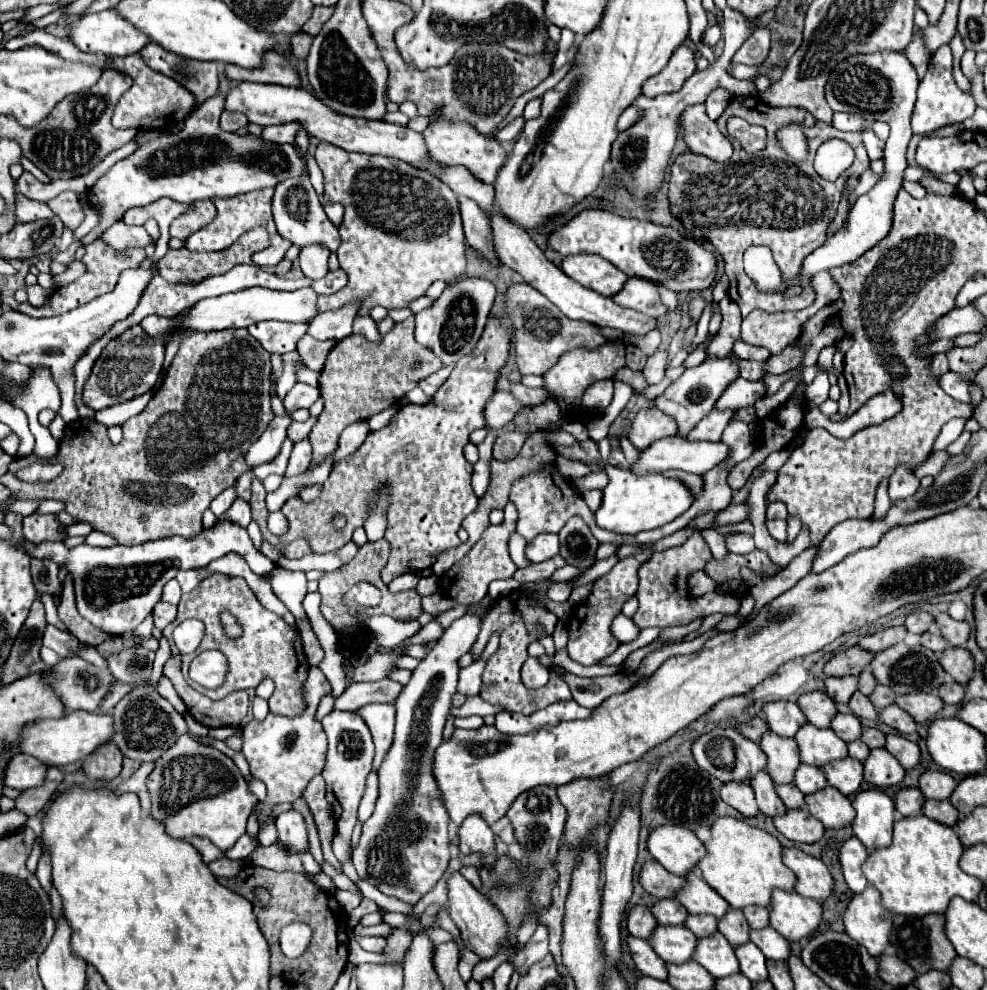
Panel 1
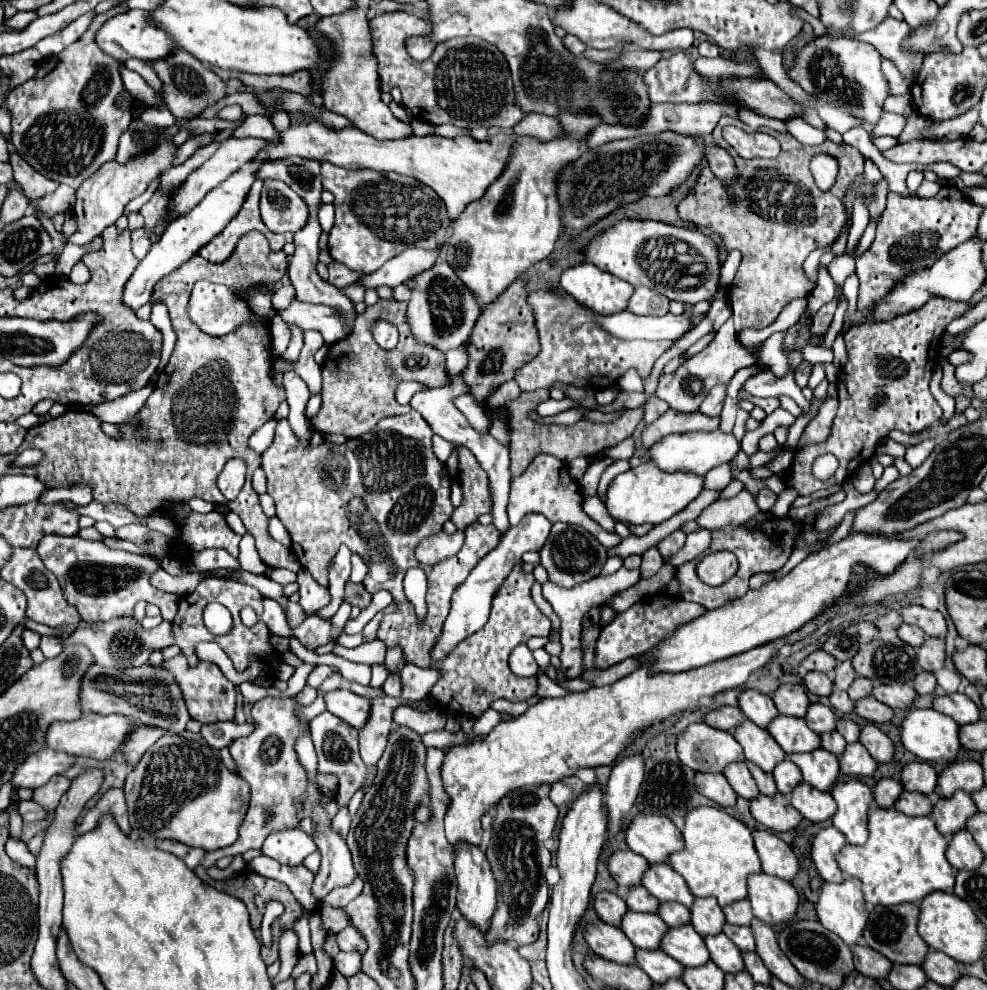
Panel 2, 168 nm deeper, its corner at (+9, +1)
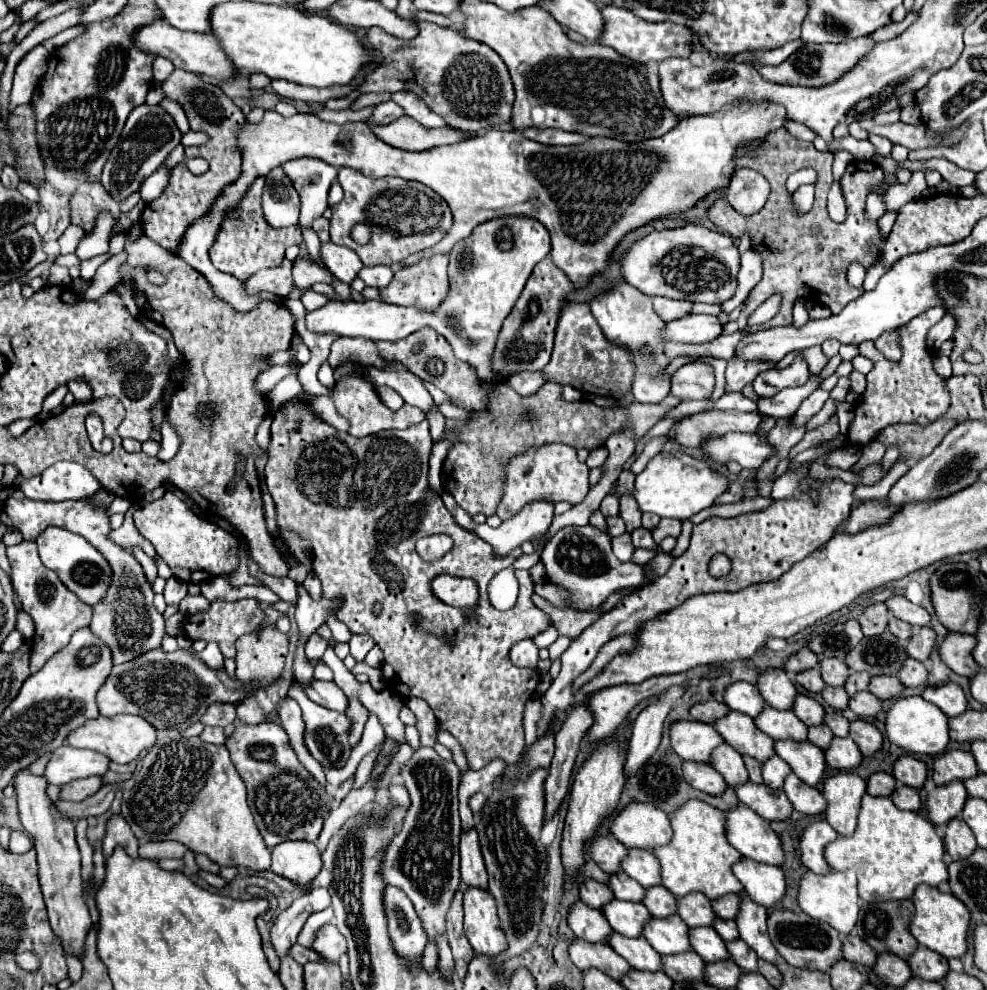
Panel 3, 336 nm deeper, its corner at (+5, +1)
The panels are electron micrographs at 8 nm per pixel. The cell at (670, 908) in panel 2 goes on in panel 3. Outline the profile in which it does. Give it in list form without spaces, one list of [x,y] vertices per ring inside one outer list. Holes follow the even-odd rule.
[[[654,885],[652,889],[646,889],[642,903],[646,905],[652,917],[662,919],[676,913],[676,897],[668,893],[668,889],[664,889],[662,885]]]

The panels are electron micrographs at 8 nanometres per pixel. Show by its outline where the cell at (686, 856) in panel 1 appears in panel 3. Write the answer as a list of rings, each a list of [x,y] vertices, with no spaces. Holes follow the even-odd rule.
[[[636,801],[610,817],[610,831],[622,845],[640,849],[654,849],[672,839],[668,815]]]

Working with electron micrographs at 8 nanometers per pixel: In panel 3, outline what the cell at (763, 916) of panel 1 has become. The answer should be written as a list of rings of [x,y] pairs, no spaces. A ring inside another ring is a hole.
[[[726,893],[724,897],[718,897],[716,901],[712,901],[712,909],[720,919],[734,919],[738,913],[738,907],[740,907],[740,897],[736,893]]]

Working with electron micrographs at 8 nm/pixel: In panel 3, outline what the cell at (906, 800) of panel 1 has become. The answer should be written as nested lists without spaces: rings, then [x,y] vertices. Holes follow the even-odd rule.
[[[874,773],[874,775],[870,775],[868,777],[868,793],[870,795],[874,795],[874,797],[888,797],[890,793],[892,793],[892,789],[896,787],[896,781],[894,781],[894,777],[892,775],[888,775],[888,773]]]

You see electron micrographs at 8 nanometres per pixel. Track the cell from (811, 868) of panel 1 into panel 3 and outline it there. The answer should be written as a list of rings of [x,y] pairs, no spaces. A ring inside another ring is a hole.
[[[736,805],[724,811],[726,817],[726,839],[744,857],[762,861],[768,865],[782,865],[784,851],[778,835],[772,831],[770,823],[756,815],[746,805]]]

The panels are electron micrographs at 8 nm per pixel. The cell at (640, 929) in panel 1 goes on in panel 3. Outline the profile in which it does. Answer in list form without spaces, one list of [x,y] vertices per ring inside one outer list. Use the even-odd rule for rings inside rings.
[[[584,879],[580,885],[578,885],[578,891],[580,891],[580,899],[594,907],[594,909],[600,909],[602,905],[606,905],[608,901],[614,899],[612,891],[608,885],[596,881],[596,879]]]

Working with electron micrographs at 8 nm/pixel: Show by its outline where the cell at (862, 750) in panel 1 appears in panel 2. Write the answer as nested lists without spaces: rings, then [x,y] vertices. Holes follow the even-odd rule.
[[[838,731],[824,733],[824,735],[820,735],[820,739],[822,739],[822,749],[826,749],[826,751],[830,751],[834,755],[844,753],[844,749],[846,749],[846,741],[844,741],[844,737],[840,737]]]

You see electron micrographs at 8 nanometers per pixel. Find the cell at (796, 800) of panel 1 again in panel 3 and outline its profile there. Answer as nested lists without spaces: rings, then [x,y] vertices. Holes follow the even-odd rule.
[[[744,757],[744,765],[746,765],[746,769],[748,769],[748,777],[750,777],[750,781],[754,781],[754,783],[762,783],[762,771],[760,771],[760,763],[756,761],[756,759],[752,759],[752,757]]]

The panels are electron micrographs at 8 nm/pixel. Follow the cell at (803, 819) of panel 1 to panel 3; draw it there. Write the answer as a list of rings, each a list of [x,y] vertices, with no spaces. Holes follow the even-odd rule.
[[[746,781],[746,783],[736,785],[734,791],[736,791],[736,797],[740,803],[754,809],[766,821],[788,819],[790,813],[794,811],[794,807],[786,799],[786,795],[782,791],[768,789],[768,785],[756,785],[752,781]]]

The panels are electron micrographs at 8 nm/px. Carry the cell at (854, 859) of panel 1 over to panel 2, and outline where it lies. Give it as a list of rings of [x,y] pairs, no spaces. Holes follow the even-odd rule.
[[[826,827],[814,837],[812,861],[824,881],[828,881],[828,883],[844,881],[844,875],[840,873],[840,867],[836,865],[836,853],[840,853],[840,849],[846,843],[848,843],[848,839],[834,827]]]

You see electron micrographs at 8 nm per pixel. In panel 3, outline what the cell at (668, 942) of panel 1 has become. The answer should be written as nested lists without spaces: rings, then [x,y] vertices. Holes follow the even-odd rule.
[[[612,899],[600,911],[604,917],[608,917],[610,927],[626,937],[640,937],[644,923],[650,919],[650,913],[642,903],[620,899]]]

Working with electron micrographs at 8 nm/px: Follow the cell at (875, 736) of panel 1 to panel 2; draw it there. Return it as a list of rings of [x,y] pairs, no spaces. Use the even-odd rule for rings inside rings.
[[[840,717],[840,719],[838,719],[838,733],[842,733],[842,737],[844,737],[848,743],[856,743],[858,737],[860,737],[860,725],[854,723],[852,719]]]

